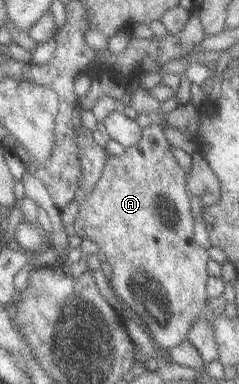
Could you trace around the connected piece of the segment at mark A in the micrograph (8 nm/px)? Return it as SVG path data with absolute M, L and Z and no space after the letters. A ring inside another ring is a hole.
M149 124L141 128L141 138L136 145L124 148L119 155L107 156L101 176L94 184L90 195L87 195L82 203L78 204L76 219L71 224L75 230L76 236L83 240L88 240L96 245L98 251L104 255L105 266L107 267L107 278L109 288L112 290L114 297L126 307L128 314L135 318L141 324L146 333L151 338L153 346L161 354L167 354L168 350L180 344L188 334L192 325L202 319L208 311L208 297L206 296L206 281L209 277L206 269L206 262L209 259L207 250L198 246L193 240L193 221L190 214L190 202L187 186L185 185L185 171L174 161L170 145L166 142L164 132L160 124Z

